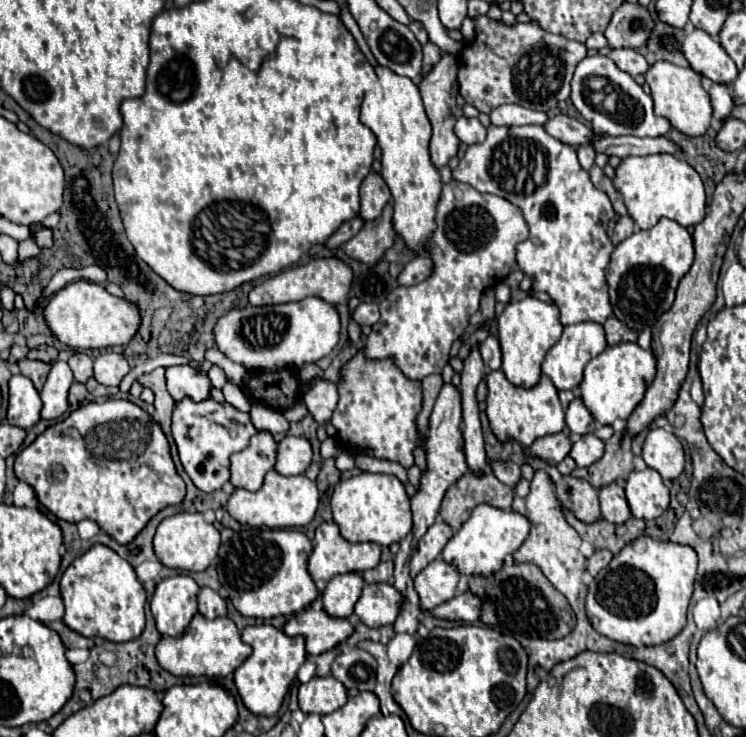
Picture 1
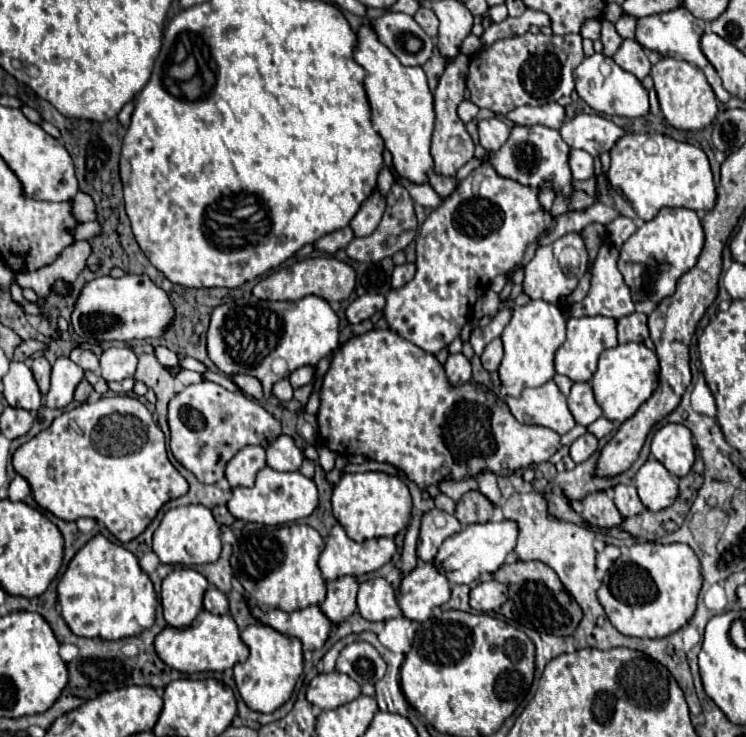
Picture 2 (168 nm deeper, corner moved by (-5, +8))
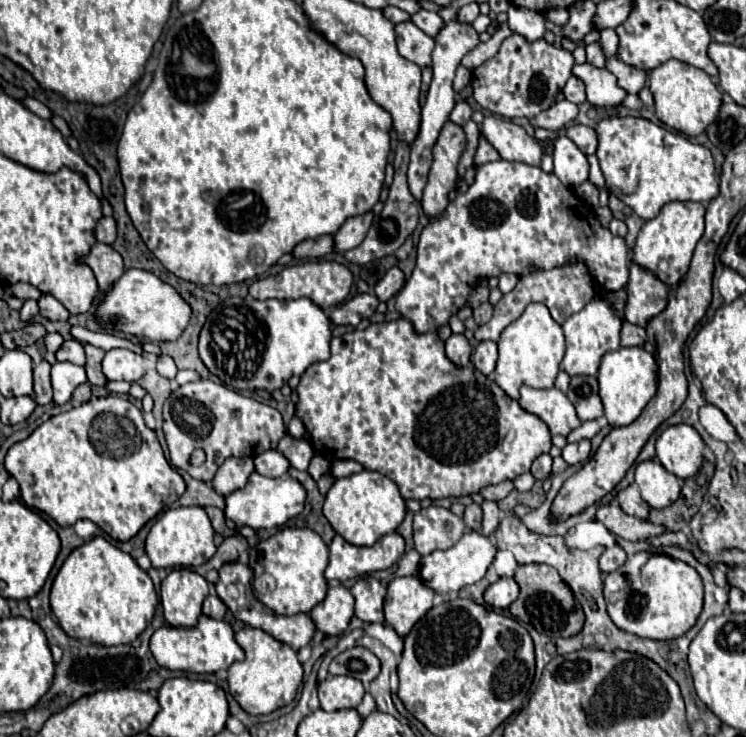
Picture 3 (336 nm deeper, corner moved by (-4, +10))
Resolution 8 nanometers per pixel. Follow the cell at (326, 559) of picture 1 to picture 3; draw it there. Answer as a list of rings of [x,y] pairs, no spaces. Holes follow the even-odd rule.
[[[398,532],[382,536],[374,546],[354,546],[336,534],[330,544],[330,560],[324,574],[328,582],[346,582],[350,578],[394,566],[402,552],[404,538]]]

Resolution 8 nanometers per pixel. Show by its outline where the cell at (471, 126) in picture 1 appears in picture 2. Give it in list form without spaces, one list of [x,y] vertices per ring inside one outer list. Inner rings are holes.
[[[499,116],[479,122],[479,142],[485,150],[499,150],[503,142],[507,142],[511,132],[511,124]]]

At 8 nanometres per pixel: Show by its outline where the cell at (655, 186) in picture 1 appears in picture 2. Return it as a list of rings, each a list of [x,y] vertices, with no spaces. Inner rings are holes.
[[[629,132],[615,142],[609,154],[611,186],[621,190],[623,198],[644,221],[653,220],[663,206],[683,206],[695,212],[707,212],[715,206],[717,194],[707,154],[693,144],[677,142],[663,134]]]

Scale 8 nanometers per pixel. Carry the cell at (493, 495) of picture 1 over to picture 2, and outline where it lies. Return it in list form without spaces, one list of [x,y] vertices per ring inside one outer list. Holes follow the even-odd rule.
[[[467,492],[457,502],[455,516],[463,526],[469,526],[475,522],[489,522],[493,518],[493,512],[493,504],[481,492]]]

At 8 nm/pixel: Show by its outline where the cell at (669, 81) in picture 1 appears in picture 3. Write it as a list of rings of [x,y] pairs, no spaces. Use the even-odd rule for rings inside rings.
[[[668,60],[662,66],[650,70],[648,78],[650,78],[650,90],[654,94],[656,116],[668,128],[678,130],[686,136],[698,136],[718,116],[718,108],[722,104],[720,102],[722,92],[704,70],[690,66],[686,62],[680,62],[680,60]]]

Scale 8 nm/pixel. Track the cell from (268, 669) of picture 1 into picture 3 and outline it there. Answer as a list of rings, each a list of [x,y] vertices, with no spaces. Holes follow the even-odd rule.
[[[252,626],[242,628],[236,634],[236,642],[246,652],[242,662],[234,662],[228,668],[228,686],[238,704],[248,714],[270,714],[276,708],[290,704],[302,682],[302,664],[296,656],[296,650],[284,642],[278,642],[268,632]]]

